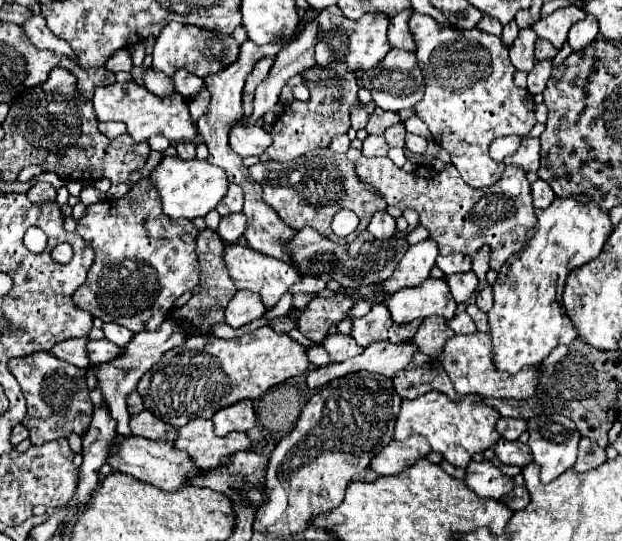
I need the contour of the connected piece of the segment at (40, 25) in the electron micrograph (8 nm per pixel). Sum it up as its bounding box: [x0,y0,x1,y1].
[22,16,74,60]

